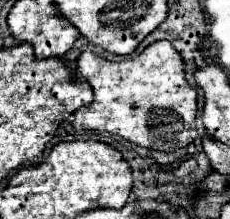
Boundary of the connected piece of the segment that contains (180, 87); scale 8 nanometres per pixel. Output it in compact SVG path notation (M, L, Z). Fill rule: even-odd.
M155 42L137 58L121 62L105 60L95 52L83 52L75 72L83 76L95 92L93 104L75 112L75 130L117 134L137 146L159 152L175 152L197 138L197 90L185 80L185 62L169 42Z

